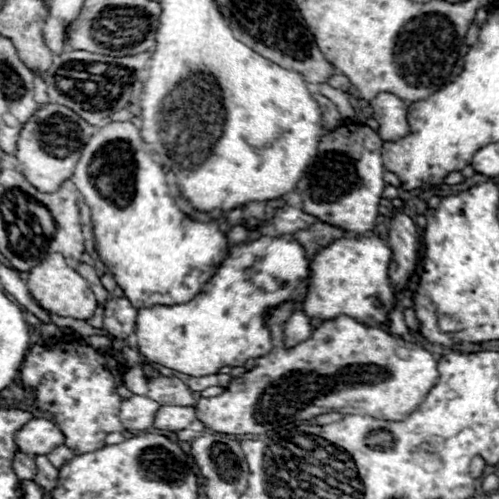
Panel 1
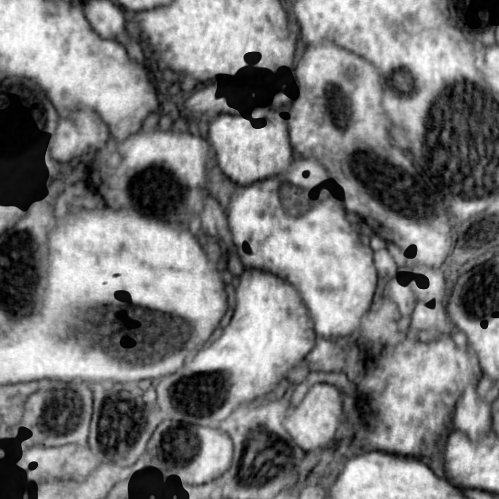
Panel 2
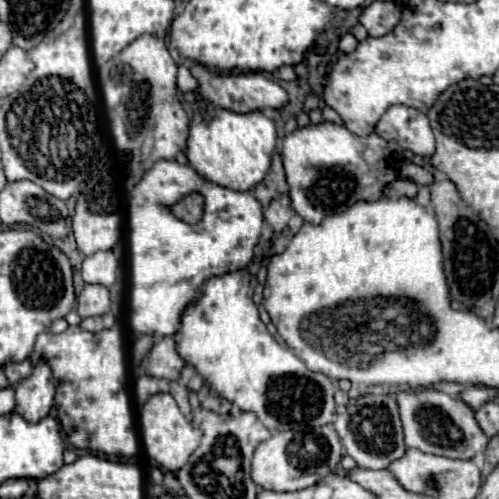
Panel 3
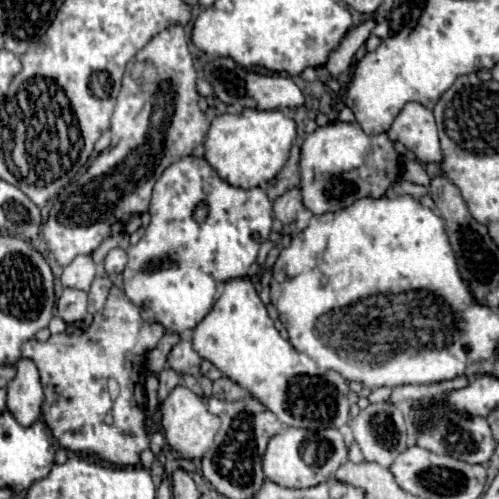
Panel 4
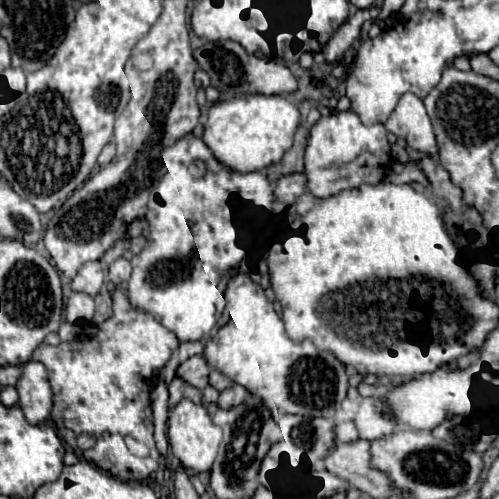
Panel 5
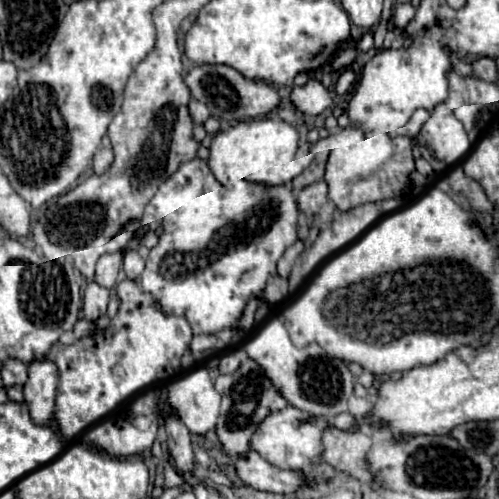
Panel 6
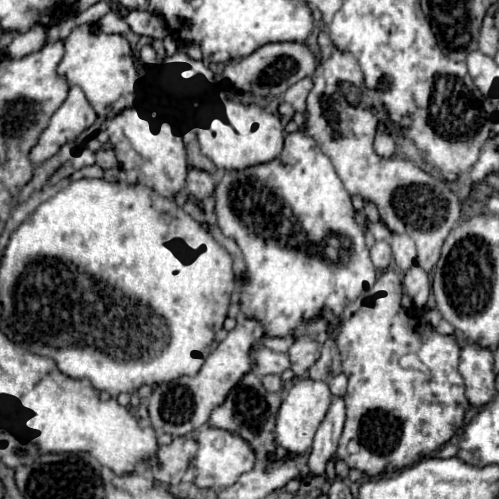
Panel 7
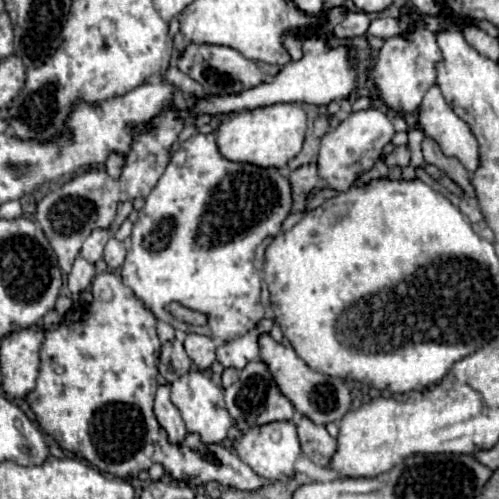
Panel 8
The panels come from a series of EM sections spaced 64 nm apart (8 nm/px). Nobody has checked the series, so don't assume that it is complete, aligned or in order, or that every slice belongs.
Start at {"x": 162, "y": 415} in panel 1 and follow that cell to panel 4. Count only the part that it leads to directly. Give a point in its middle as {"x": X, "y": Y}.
{"x": 80, "y": 274}

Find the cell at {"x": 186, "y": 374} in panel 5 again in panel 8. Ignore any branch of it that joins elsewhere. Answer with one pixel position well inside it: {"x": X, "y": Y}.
{"x": 202, "y": 349}

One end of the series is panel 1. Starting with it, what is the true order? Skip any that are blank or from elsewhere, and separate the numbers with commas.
1, 2, 3, 4, 5, 6, 7, 8

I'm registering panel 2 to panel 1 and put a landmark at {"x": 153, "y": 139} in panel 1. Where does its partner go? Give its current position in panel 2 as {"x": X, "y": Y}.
{"x": 172, "y": 364}

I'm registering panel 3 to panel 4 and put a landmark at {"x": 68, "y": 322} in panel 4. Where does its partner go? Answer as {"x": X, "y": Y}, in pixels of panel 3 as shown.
{"x": 90, "y": 311}

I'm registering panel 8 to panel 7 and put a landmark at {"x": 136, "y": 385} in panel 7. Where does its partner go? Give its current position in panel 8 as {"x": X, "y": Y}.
{"x": 364, "y": 380}

